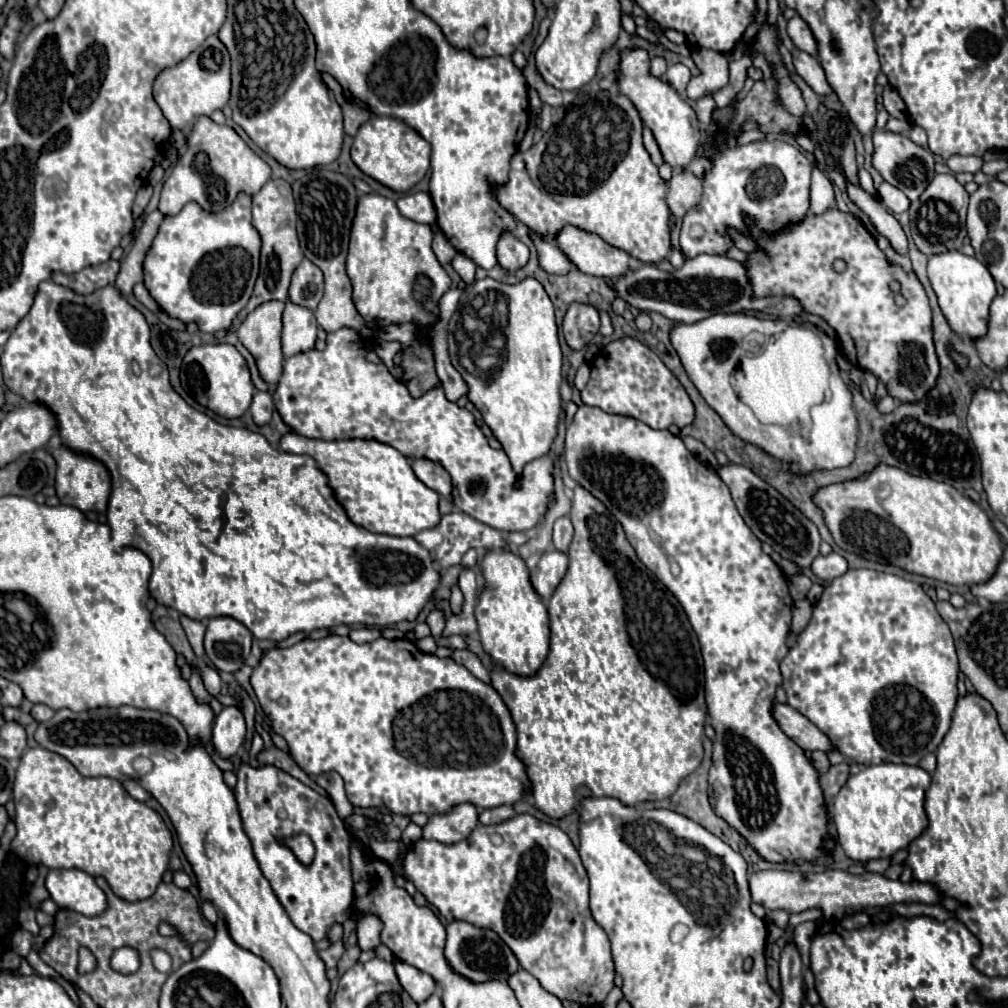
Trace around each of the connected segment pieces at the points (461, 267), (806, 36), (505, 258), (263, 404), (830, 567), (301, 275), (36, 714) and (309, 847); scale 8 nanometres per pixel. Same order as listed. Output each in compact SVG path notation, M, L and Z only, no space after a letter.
M457 253L452 260L451 265L458 274L461 274L461 278L466 283L466 285L474 282L477 266L471 259L467 258L461 253Z
M798 15L788 21L788 37L790 37L792 43L796 45L796 49L806 51L806 53L812 55L812 57L818 55L818 53L816 53L816 41L814 41L814 37L812 37L812 31L810 31L810 27L808 27Z
M504 233L504 237L500 237L496 253L498 253L498 265L504 267L508 273L516 273L530 259L528 247L510 233Z
M256 391L252 405L250 405L250 413L252 413L256 425L266 425L272 417L272 409L274 409L272 397L266 391Z
M830 553L830 555L819 555L812 563L812 573L822 579L822 581L832 581L840 575L846 573L846 559L840 557L838 553Z
M304 259L296 273L292 275L292 283L288 289L288 299L300 307L306 307L310 311L314 311L322 299L322 291L324 291L324 283L322 283L322 271L310 263L308 259Z
M34 705L34 707L32 707L32 711L30 711L30 715L34 717L34 721L42 723L42 721L48 721L48 719L52 719L54 711L52 711L52 709L48 709L46 705Z
M306 835L292 837L292 839L286 841L286 845L296 853L296 857L300 857L300 861L304 861L304 863L312 861L312 857L314 857L314 845L312 845L312 841Z

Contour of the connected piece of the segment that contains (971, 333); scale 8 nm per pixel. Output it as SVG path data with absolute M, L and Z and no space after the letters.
M942 253L928 259L928 279L938 297L940 309L950 325L950 329L972 343L982 339L988 333L990 303L996 297L996 281L990 275L988 267L982 265L976 257L964 253Z

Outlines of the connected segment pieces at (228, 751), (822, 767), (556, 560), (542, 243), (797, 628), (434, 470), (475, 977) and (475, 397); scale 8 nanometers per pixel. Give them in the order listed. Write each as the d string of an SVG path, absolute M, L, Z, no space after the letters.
M232 705L224 707L216 717L212 729L212 743L216 751L226 759L236 755L236 751L244 741L244 735L246 735L246 723L242 711Z
M814 751L814 753L812 753L812 763L816 765L816 769L818 769L820 773L828 773L828 771L830 771L830 761L828 761L828 755L826 755L826 753Z
M546 551L540 557L536 569L530 573L530 581L544 601L550 599L554 589L560 585L562 577L566 575L566 569L568 569L568 557L560 551Z
M530 233L530 236L537 248L538 255L540 255L542 269L546 269L548 273L554 273L554 275L562 275L572 267L572 263L560 251L555 240L549 239L548 241L548 239L543 239L533 233Z
M808 599L794 601L794 607L792 607L792 631L800 633L806 627L806 623L810 621L810 617L812 617L812 603Z
M416 459L412 463L412 469L416 473L416 477L426 485L430 487L432 491L440 493L442 497L446 499L452 499L452 483L450 483L450 477L444 469L440 469L440 465L428 461L428 459Z
M450 921L446 925L446 933L448 939L444 955L448 957L448 963L452 965L452 969L456 969L456 973L472 981L488 981L488 979L506 981L508 975L520 969L520 963L516 961L510 947L492 929L482 929L466 921Z
M490 277L476 281L472 289L468 289L468 293L460 299L456 313L448 321L446 343L452 365L468 385L468 401L474 403L474 407L482 413L484 423L500 441L512 463L512 469L518 475L516 485L520 487L520 475L524 465L550 453L552 441L556 437L558 415L562 411L562 353L558 345L558 331L550 297L546 295L544 287L530 277L520 281L518 285L506 285Z

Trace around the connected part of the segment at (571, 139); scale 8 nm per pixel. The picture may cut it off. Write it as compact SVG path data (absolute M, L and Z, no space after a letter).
M598 89L566 107L564 119L550 127L526 153L512 157L510 181L496 189L504 209L542 237L556 237L564 225L576 225L600 235L608 245L626 251L644 263L658 263L670 253L670 211L666 205L666 181L650 161L642 145L642 119L632 101L622 93Z

